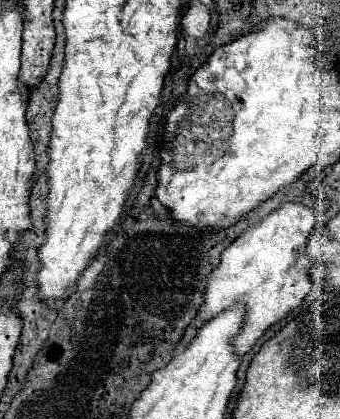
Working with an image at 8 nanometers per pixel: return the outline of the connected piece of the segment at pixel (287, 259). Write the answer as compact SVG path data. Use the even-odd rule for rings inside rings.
M284 203L280 209L272 211L260 225L250 227L248 231L244 231L222 253L220 265L208 277L208 285L206 285L206 293L204 293L204 307L200 307L200 315L196 315L196 327L192 323L192 327L184 335L184 343L188 341L188 337L194 335L194 331L198 327L208 323L208 319L214 319L216 315L220 315L228 307L234 307L236 303L242 303L244 305L244 323L242 323L240 333L232 339L232 345L234 345L236 355L240 355L240 357L246 355L254 347L254 343L264 335L264 331L268 327L272 327L274 323L278 323L280 319L290 315L304 301L304 297L310 293L310 287L312 287L312 281L310 281L312 261L304 251L306 251L308 239L310 239L310 233L312 233L314 227L316 227L316 215L310 207L304 207L300 203Z

